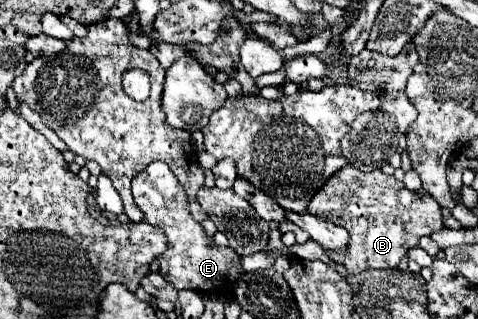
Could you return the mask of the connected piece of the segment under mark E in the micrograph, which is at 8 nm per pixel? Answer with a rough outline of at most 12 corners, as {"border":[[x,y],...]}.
{"border":[[152,162],[132,180],[144,220],[164,228],[160,274],[176,290],[234,300],[230,246],[208,246],[178,178]]}

